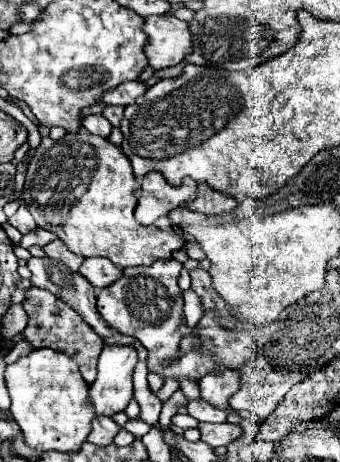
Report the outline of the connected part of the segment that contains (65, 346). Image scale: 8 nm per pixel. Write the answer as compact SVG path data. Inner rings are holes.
M35 286L27 290L27 298L23 302L23 308L29 314L27 328L23 330L25 340L29 340L33 344L33 348L53 348L53 350L73 356L79 364L83 380L87 384L91 384L95 380L97 358L103 348L103 342L93 332L93 328L71 306L65 306L65 302L61 302L61 298L57 298L55 294L47 292L47 290L35 288Z

